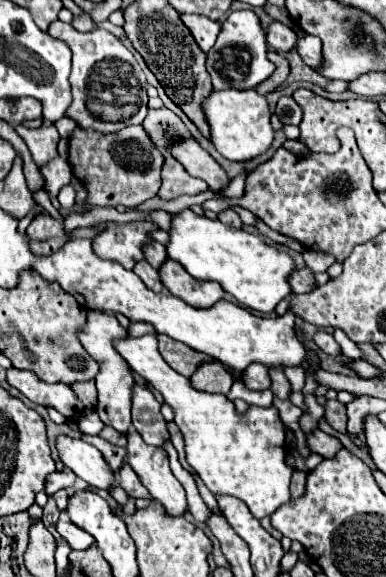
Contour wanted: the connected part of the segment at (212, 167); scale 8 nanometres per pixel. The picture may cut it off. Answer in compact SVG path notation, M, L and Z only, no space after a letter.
M180 140L172 144L168 152L182 162L188 174L192 174L194 178L202 178L210 186L210 190L220 192L230 184L226 170L196 140Z

